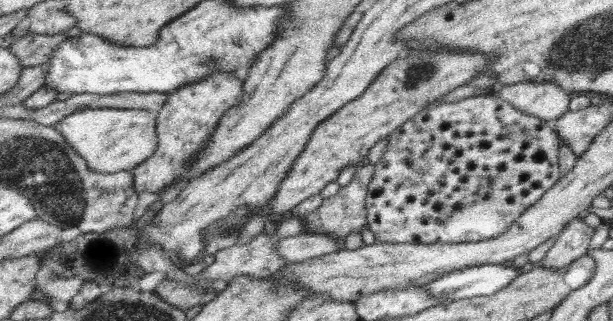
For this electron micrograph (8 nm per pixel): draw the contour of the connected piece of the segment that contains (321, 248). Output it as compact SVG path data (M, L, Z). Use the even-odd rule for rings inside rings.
M309 232L280 238L275 242L278 253L287 262L303 262L308 258L325 256L342 248L342 243L333 237Z

